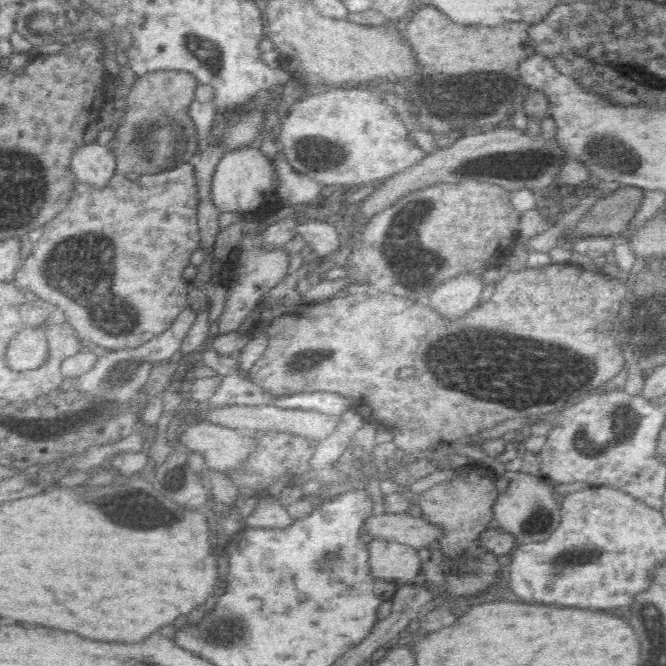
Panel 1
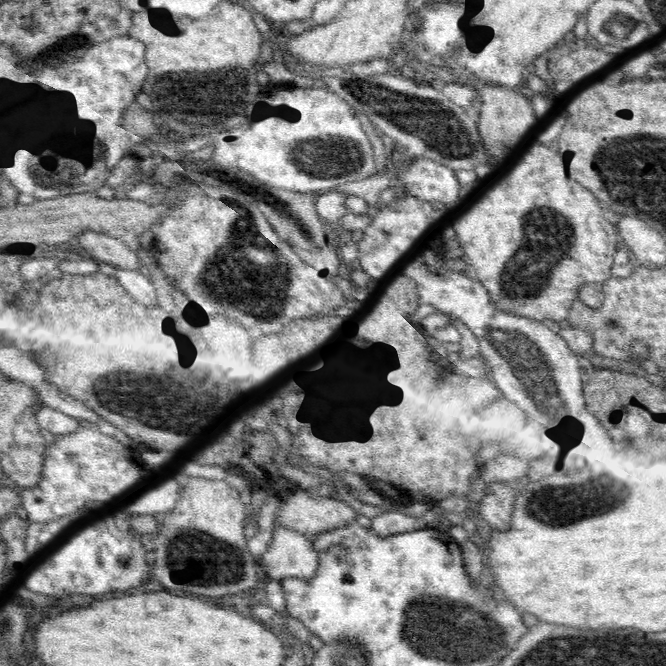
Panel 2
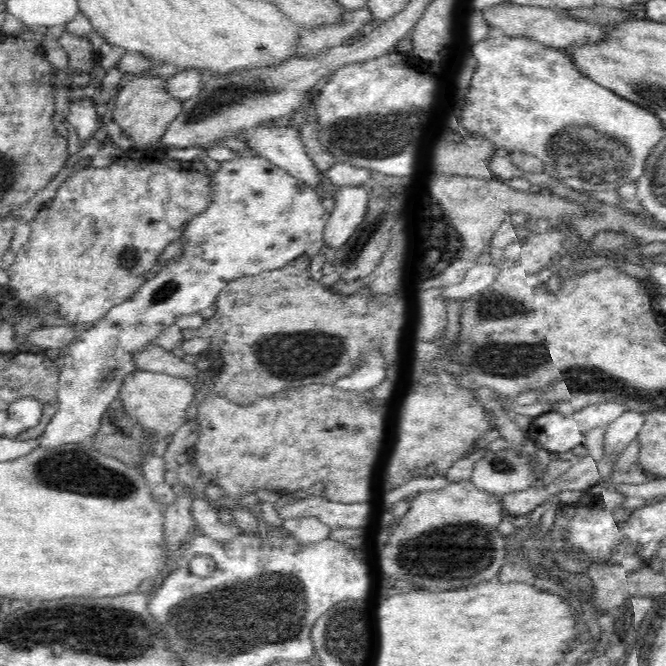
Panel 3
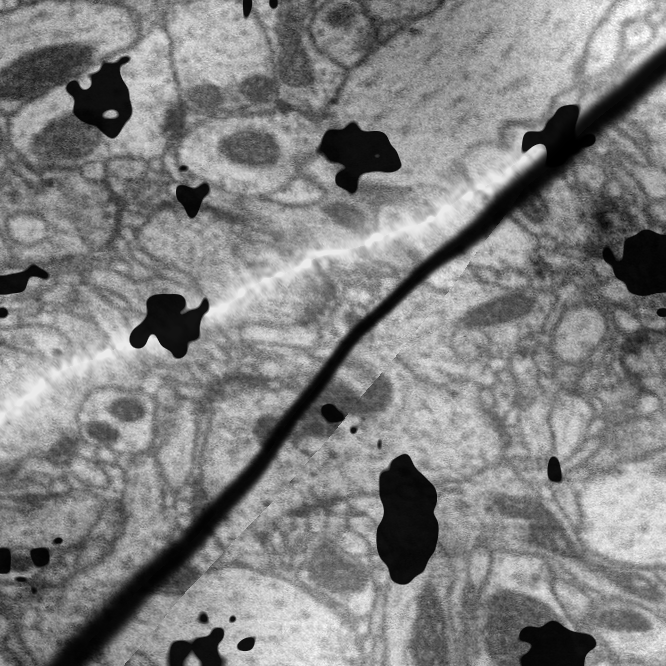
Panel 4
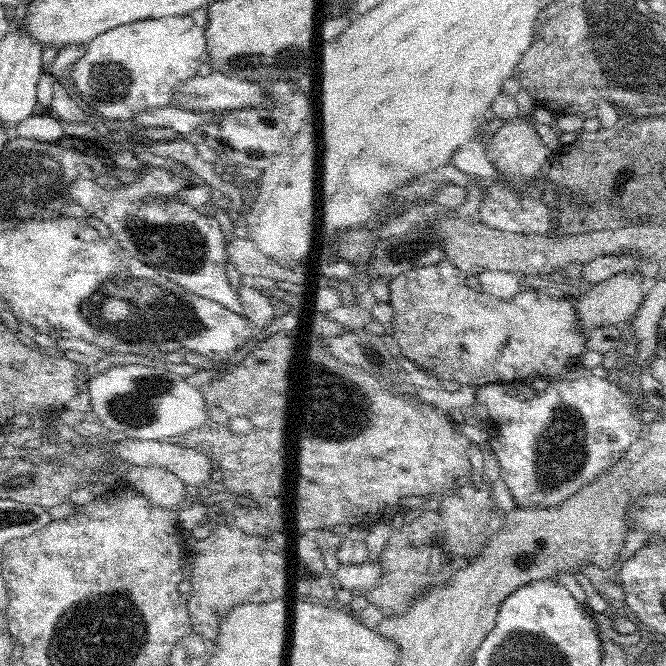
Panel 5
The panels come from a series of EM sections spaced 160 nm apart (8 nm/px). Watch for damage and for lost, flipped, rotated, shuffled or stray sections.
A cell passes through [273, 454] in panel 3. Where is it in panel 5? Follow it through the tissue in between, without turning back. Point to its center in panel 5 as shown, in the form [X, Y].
[367, 447]

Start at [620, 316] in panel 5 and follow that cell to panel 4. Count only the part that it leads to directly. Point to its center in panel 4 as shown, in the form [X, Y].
[584, 327]

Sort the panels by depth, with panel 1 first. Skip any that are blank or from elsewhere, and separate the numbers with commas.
1, 2, 3, 4, 5

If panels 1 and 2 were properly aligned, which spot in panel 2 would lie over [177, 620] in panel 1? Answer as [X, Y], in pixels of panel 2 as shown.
[502, 624]

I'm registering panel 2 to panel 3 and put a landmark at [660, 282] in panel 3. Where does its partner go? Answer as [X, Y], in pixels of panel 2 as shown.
[8, 283]

